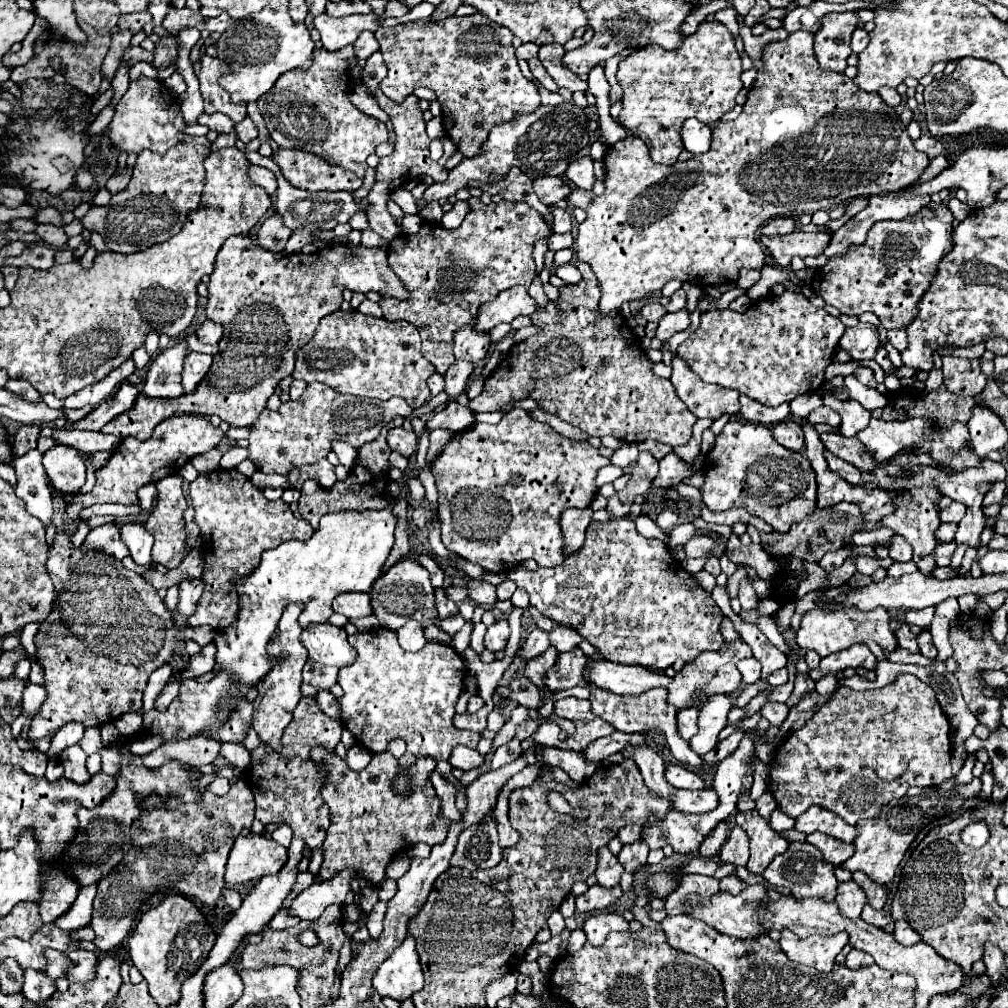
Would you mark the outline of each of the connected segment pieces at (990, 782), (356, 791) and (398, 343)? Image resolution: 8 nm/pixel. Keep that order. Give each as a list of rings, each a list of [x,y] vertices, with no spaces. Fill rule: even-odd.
[[[984,771],[980,779],[982,781],[982,788],[978,795],[978,799],[982,801],[989,799],[994,786],[994,778],[991,771]]]
[[[323,745],[313,747],[311,757],[325,771],[321,795],[331,811],[331,825],[321,843],[323,863],[318,875],[323,881],[352,867],[359,873],[359,879],[369,879],[373,885],[379,885],[379,881],[385,879],[385,865],[397,851],[407,851],[415,843],[433,845],[445,839],[447,825],[437,819],[439,797],[430,779],[437,763],[434,759],[421,757],[413,765],[413,775],[417,775],[417,791],[413,791],[413,799],[393,799],[389,779],[393,779],[393,771],[397,771],[397,759],[389,751],[375,753],[363,771],[351,771],[335,749]]]
[[[335,311],[323,317],[315,329],[313,339],[297,351],[293,377],[307,383],[321,381],[345,395],[359,395],[369,399],[403,397],[413,409],[429,399],[427,379],[435,367],[421,355],[419,329],[409,321],[387,321],[363,315],[359,311]]]

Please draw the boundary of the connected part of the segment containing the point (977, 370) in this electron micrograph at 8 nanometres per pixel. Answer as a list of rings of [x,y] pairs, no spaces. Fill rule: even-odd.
[[[943,355],[943,375],[947,389],[957,395],[977,395],[987,381],[977,359],[969,361],[951,355]]]

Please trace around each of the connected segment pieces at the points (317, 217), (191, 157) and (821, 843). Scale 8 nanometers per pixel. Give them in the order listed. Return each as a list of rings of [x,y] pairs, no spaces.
[[[237,138],[236,147],[241,149],[245,156],[252,164],[261,165],[277,175],[279,187],[277,187],[277,199],[275,199],[275,213],[279,213],[283,217],[283,225],[289,227],[291,231],[295,229],[333,229],[339,223],[347,223],[357,211],[367,211],[367,207],[363,203],[357,203],[353,199],[351,193],[347,191],[307,191],[307,189],[299,189],[293,187],[285,177],[283,177],[279,166],[273,161],[273,157],[262,157],[259,152],[249,152],[246,145]]]
[[[187,137],[177,147],[171,147],[167,155],[141,151],[129,185],[113,195],[109,205],[93,205],[83,217],[83,227],[99,231],[107,247],[117,253],[135,253],[167,241],[181,231],[187,213],[199,205],[205,183],[203,161],[209,155],[209,145],[207,137]]]
[[[811,833],[807,837],[807,841],[811,845],[815,845],[827,863],[831,865],[841,865],[845,859],[849,859],[853,855],[853,845],[851,843],[843,843],[839,839],[833,839],[831,835],[821,835],[821,833]]]

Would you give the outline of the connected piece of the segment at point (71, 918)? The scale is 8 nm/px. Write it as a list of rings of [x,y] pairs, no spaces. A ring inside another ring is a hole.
[[[85,887],[79,891],[77,899],[73,901],[71,909],[67,913],[63,913],[59,919],[55,919],[53,923],[57,927],[61,927],[63,931],[71,931],[71,929],[81,929],[85,925],[89,925],[91,919],[91,903],[95,899],[97,887]]]

